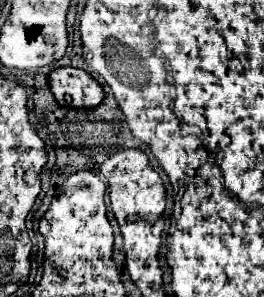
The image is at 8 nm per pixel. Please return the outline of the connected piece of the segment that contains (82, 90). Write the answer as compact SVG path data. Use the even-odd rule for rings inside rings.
M62 67L50 73L50 89L64 107L98 107L104 101L104 89L100 83L82 69Z

